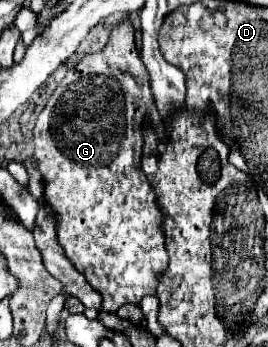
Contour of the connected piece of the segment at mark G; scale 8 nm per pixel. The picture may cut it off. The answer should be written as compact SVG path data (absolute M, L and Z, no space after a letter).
M121 20L121 22L115 22L113 26L113 32L111 32L111 38L107 42L107 46L97 52L97 54L89 54L85 58L81 58L69 72L67 76L61 80L61 84L55 88L53 96L49 98L47 106L43 108L43 112L39 114L37 118L37 124L33 128L33 140L35 140L35 152L33 152L33 162L37 164L39 172L41 172L41 180L43 180L43 200L45 204L53 210L55 214L55 230L57 230L57 238L59 238L59 244L63 246L65 250L65 256L69 258L69 262L75 266L77 272L81 272L85 276L85 280L101 294L103 302L103 310L105 312L117 312L119 306L127 304L127 302L133 302L133 304L139 304L139 300L147 294L155 294L155 288L157 288L157 278L159 274L167 268L167 252L165 252L165 238L161 234L161 220L163 220L163 214L161 210L157 208L155 204L155 192L149 184L149 180L143 180L143 172L139 168L139 162L141 162L141 124L145 120L153 120L155 124L155 130L157 134L161 136L163 130L161 130L161 116L157 112L157 108L153 106L153 94L149 90L149 80L147 80L147 70L139 58L139 52L135 48L135 28L131 22L127 20Z

